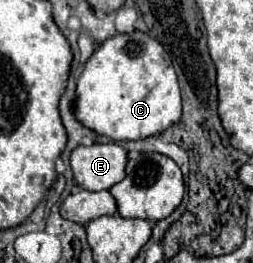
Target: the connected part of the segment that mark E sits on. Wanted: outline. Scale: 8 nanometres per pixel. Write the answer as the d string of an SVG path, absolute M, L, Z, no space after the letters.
M94 143L90 147L78 145L70 153L70 167L74 173L74 181L80 189L88 189L88 191L110 189L114 183L126 177L126 151L118 143Z

